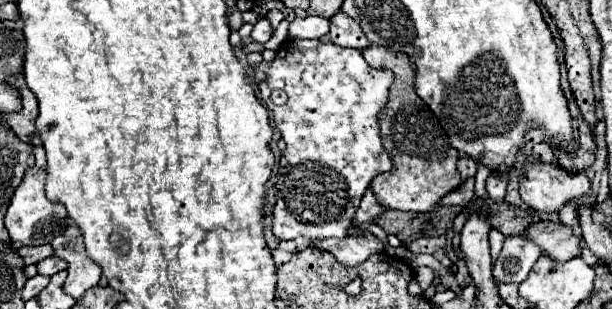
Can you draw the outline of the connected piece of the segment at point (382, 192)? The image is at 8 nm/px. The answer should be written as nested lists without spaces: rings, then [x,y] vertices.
[[[366,47],[362,51],[364,59],[372,67],[386,67],[394,73],[394,83],[390,87],[388,103],[378,113],[380,137],[384,147],[392,157],[392,169],[388,173],[378,175],[372,181],[372,191],[378,197],[384,209],[400,209],[412,213],[430,213],[438,207],[440,199],[460,187],[462,179],[456,169],[458,151],[450,147],[450,139],[438,123],[438,117],[430,111],[430,107],[416,95],[414,91],[414,67],[410,65],[408,55],[390,51],[388,47]]]

